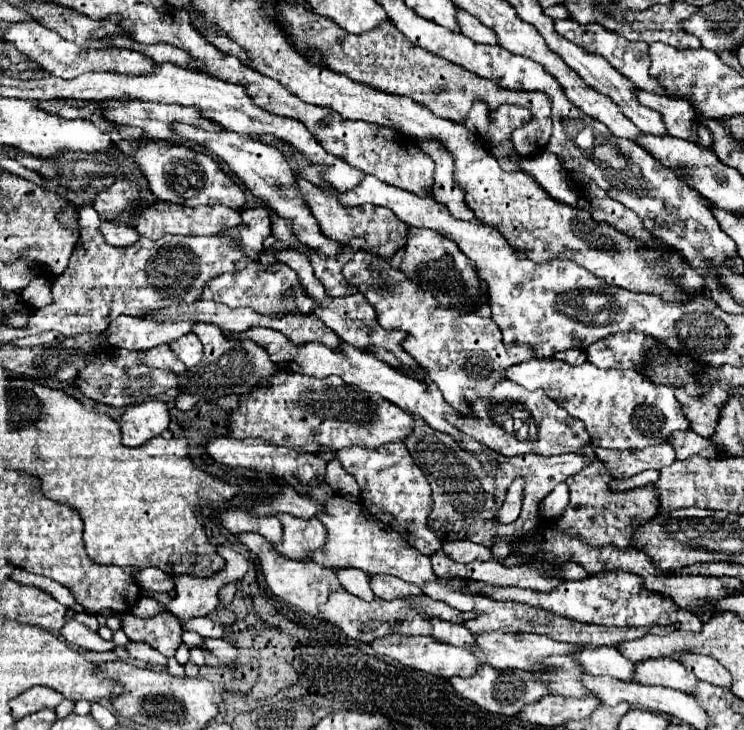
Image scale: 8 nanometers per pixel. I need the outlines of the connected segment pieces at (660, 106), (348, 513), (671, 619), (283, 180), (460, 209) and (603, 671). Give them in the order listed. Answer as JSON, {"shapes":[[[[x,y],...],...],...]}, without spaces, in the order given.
{"shapes":[[[[635,89],[635,95],[641,105],[663,113],[663,119],[667,121],[667,129],[671,129],[673,137],[691,141],[691,137],[687,137],[687,121],[691,121],[695,113],[691,113],[691,105],[687,105],[687,101],[667,97],[663,93],[643,91],[643,89]]],[[[335,497],[335,501],[329,501],[325,505],[325,511],[321,513],[321,523],[329,531],[329,541],[323,553],[315,553],[315,563],[333,569],[355,567],[377,575],[395,575],[403,581],[415,583],[431,599],[446,602],[461,612],[477,612],[477,595],[462,592],[462,587],[467,583],[466,579],[437,577],[431,571],[431,561],[427,555],[407,545],[405,537],[393,531],[389,525],[375,521],[375,517],[371,517],[371,513],[363,509],[363,505],[345,497]]],[[[597,573],[589,575],[583,581],[563,581],[551,593],[535,593],[533,589],[519,589],[519,587],[491,587],[477,581],[471,581],[465,593],[481,593],[497,601],[515,601],[525,603],[531,607],[541,607],[555,615],[583,621],[583,623],[597,623],[597,625],[615,625],[615,627],[643,627],[643,625],[677,625],[677,629],[701,629],[701,619],[685,609],[679,609],[671,599],[663,599],[661,595],[647,591],[641,587],[641,577],[633,573]]],[[[171,123],[169,125],[171,131],[181,137],[185,143],[193,143],[199,145],[203,149],[207,149],[211,155],[219,157],[233,173],[237,179],[243,181],[243,185],[255,195],[259,197],[267,207],[271,207],[273,211],[277,211],[279,217],[291,217],[291,221],[295,221],[295,229],[299,229],[299,237],[303,237],[305,245],[311,245],[313,249],[319,249],[319,253],[337,253],[339,251],[339,243],[337,241],[329,241],[327,237],[323,237],[319,223],[315,221],[315,217],[311,217],[309,209],[303,209],[303,205],[299,205],[299,201],[295,201],[295,197],[287,197],[287,193],[279,193],[279,189],[275,189],[275,185],[291,185],[291,179],[295,179],[287,159],[283,157],[283,153],[273,147],[273,145],[265,145],[257,139],[251,139],[249,135],[241,135],[241,133],[233,133],[227,129],[215,129],[215,131],[207,131],[195,125],[187,125],[187,123]]],[[[419,141],[419,147],[435,161],[435,197],[433,199],[447,205],[453,217],[459,217],[465,221],[477,221],[473,211],[465,205],[465,199],[463,199],[465,193],[459,189],[459,185],[453,183],[451,153],[447,153],[447,149],[443,149],[441,145],[435,145],[435,141],[431,141],[431,145],[423,145],[423,141]]],[[[591,647],[573,657],[581,665],[587,665],[589,675],[609,675],[621,681],[631,681],[635,675],[635,663],[625,659],[613,647]]]]}

